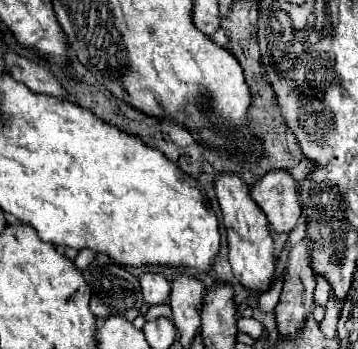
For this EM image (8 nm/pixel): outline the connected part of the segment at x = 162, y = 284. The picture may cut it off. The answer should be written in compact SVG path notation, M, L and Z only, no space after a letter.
M144 273L140 277L140 285L142 285L144 301L148 305L160 305L160 303L168 301L170 283L162 275L158 275L158 273Z

